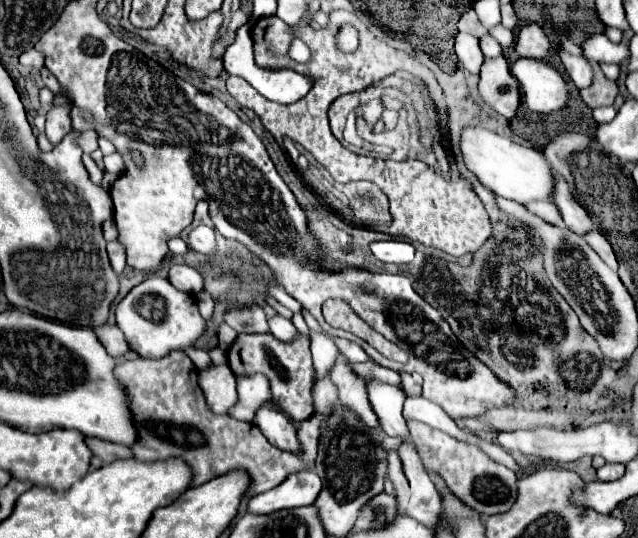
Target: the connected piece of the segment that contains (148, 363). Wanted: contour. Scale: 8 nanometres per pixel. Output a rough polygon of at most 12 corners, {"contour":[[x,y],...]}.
{"contour":[[181,350],[127,360],[141,462],[183,460],[189,488],[231,470],[245,496],[311,470],[325,416],[281,452],[255,424],[209,412]]}

